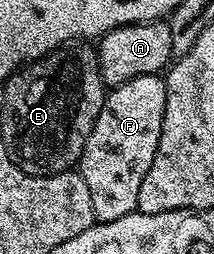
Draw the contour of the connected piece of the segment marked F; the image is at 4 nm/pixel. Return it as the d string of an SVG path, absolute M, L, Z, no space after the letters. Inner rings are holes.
M159 75L130 78L130 82L115 85L105 95L104 105L94 122L94 130L80 155L78 171L90 190L90 206L99 223L114 222L138 209L138 189L154 154L158 150L158 138L162 134L162 114L166 110L166 86Z

